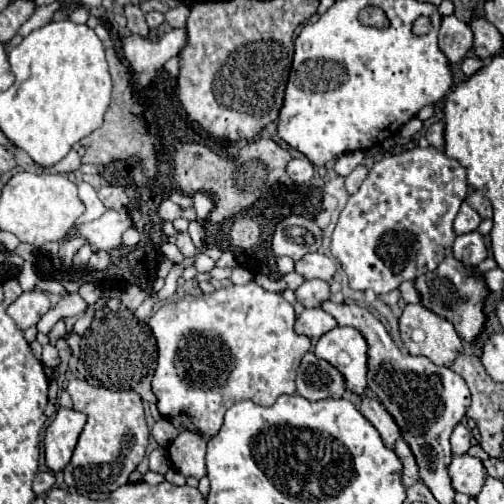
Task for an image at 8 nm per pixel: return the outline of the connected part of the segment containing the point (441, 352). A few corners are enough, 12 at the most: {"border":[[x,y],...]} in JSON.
{"border":[[405,305],[399,333],[411,355],[449,365],[463,341],[447,319]]}

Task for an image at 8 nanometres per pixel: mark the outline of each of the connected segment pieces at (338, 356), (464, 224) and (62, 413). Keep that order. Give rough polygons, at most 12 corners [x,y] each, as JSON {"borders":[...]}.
{"borders":[[[335,327],[315,345],[347,389],[363,395],[367,343],[353,327]],[[467,205],[455,217],[457,235],[475,231],[481,217]],[[59,409],[45,431],[45,463],[63,471],[85,415]]]}

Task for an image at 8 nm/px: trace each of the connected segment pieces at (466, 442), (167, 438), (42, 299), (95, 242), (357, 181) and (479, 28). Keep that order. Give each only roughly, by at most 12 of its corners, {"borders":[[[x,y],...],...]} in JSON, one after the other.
{"borders":[[[463,423],[451,433],[451,449],[455,455],[467,453],[471,433]],[[165,417],[153,425],[151,435],[161,447],[167,447],[181,429]],[[35,289],[21,293],[9,317],[21,331],[35,327],[49,311],[49,299]],[[105,211],[77,233],[93,249],[111,251],[131,227],[131,217]],[[355,167],[345,177],[345,189],[349,195],[357,193],[363,179],[367,167]],[[483,17],[469,27],[475,57],[487,61],[503,53],[503,37]]]}

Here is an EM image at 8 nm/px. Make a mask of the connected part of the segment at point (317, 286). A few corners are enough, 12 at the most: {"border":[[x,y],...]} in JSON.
{"border":[[303,281],[295,297],[303,307],[321,307],[331,295],[329,283]]}

